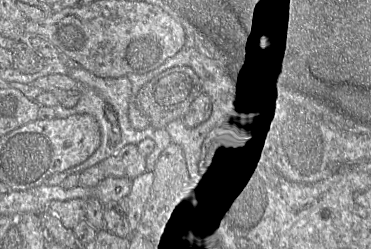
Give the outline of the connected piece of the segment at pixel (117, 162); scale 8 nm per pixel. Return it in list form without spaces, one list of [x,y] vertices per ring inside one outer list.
[[[130,143],[117,153],[110,155],[100,162],[105,176],[135,178],[143,173],[147,166],[146,155],[138,144]]]

